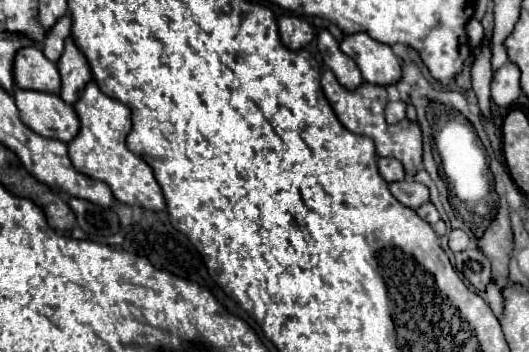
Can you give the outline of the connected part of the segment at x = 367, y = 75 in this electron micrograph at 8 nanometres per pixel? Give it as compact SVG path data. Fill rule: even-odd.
M367 33L347 35L341 41L341 51L347 53L367 83L393 85L401 79L401 61L389 45L371 39Z

